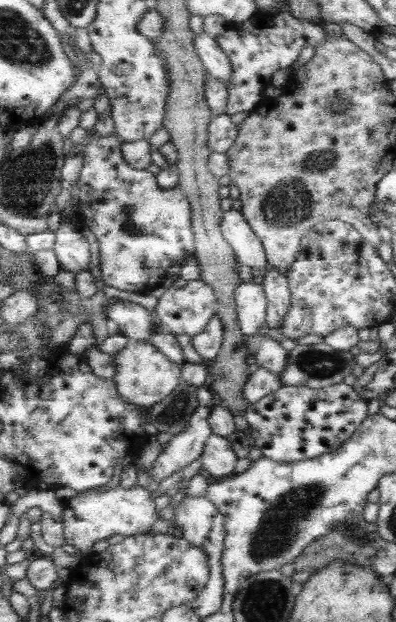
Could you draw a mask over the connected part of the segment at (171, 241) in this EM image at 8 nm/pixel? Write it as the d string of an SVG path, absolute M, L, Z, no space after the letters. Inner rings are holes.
M116 133L108 137L93 135L84 151L83 167L77 185L82 228L92 237L100 259L102 282L122 291L147 293L166 279L166 271L172 265L183 265L188 257L196 253L193 215L190 200L178 185L165 188L159 175L131 166L122 153L122 138Z

